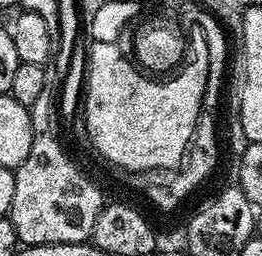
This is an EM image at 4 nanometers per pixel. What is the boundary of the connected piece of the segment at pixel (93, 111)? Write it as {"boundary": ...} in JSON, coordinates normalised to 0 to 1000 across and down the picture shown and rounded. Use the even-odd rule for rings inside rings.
{"boundary":[[[412,152],[336,176],[332,355],[317,375],[336,559],[401,625],[496,672],[660,664],[706,621],[737,512],[771,465],[771,391],[794,328],[790,164],[752,172],[752,234],[660,328],[553,328]]]}

